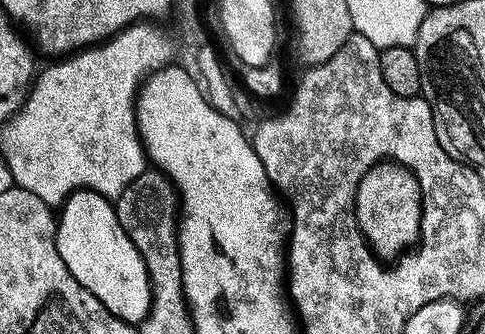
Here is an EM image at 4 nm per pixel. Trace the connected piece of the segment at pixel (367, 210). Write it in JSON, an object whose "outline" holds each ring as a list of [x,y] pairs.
{"outline":[[[392,162],[378,164],[377,167],[371,169],[359,186],[357,221],[361,227],[362,236],[378,257],[393,256],[392,258],[397,258],[408,253],[421,239],[421,190],[417,186],[417,177],[402,164]]]}

